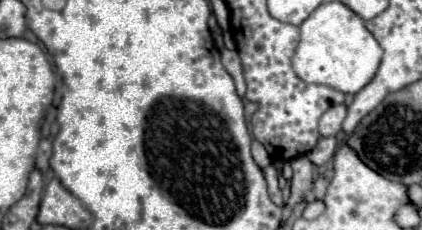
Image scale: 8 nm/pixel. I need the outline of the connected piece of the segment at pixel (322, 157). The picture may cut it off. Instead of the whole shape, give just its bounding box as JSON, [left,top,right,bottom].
[308,137,338,165]

